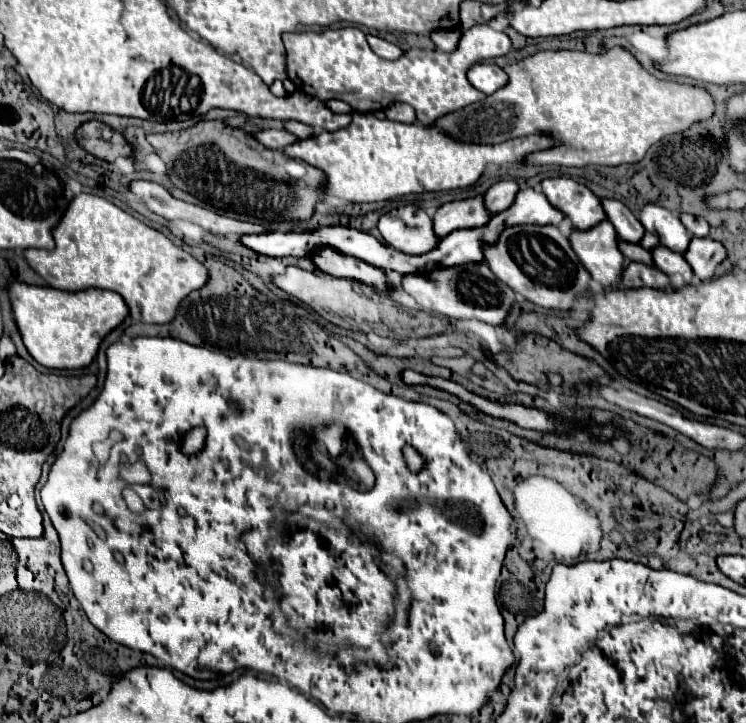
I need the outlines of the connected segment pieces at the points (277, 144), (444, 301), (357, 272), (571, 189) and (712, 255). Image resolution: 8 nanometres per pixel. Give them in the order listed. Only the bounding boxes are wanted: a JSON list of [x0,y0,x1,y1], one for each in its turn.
[[255,128,297,150],[401,264,513,324],[309,248,389,290],[541,178,607,230],[683,238,727,280]]

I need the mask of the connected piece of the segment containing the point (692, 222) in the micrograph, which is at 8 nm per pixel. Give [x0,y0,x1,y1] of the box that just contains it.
[679,212,709,236]

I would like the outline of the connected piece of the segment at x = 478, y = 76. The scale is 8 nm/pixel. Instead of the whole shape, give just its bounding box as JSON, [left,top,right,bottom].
[467,64,507,94]

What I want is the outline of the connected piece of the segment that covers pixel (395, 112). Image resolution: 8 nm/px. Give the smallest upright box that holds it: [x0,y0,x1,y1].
[385,102,415,124]

